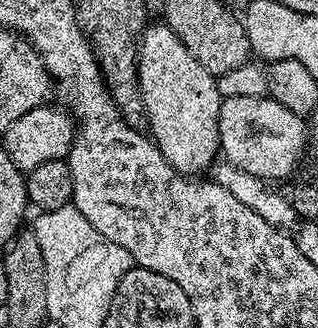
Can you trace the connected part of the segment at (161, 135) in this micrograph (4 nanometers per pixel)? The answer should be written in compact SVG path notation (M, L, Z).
M158 22L146 28L139 42L138 78L150 123L149 135L160 154L177 172L209 173L220 156L220 106L224 99L215 76L192 58L188 46L166 23Z

